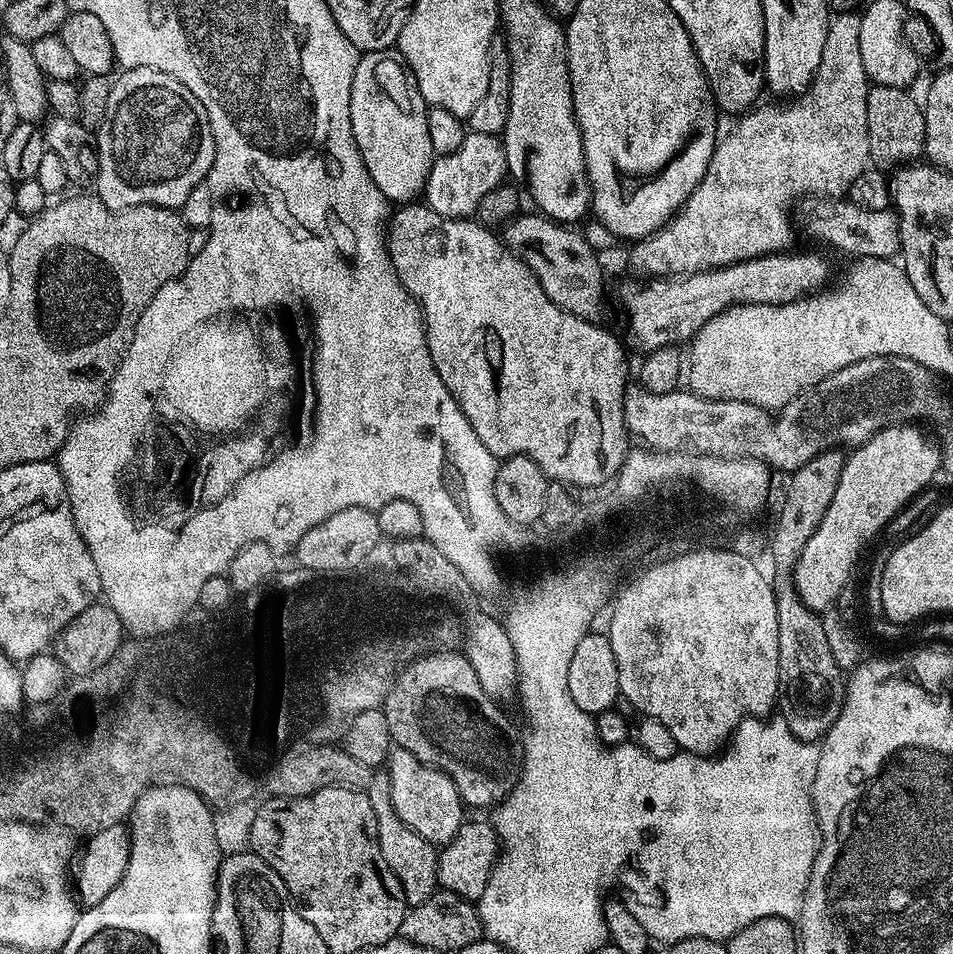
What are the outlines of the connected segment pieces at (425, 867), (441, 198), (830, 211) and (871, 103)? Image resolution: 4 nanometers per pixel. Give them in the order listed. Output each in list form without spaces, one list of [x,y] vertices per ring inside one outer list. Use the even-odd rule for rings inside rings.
[[[373,775],[366,791],[370,798],[370,806],[374,810],[374,818],[376,819],[374,835],[382,858],[400,883],[400,891],[404,893],[405,901],[409,905],[420,904],[423,900],[429,899],[438,888],[436,882],[437,849],[429,840],[422,838],[414,830],[410,830],[398,818],[388,793],[387,775]]]
[[[469,131],[456,150],[448,156],[436,156],[433,159],[422,196],[428,208],[438,214],[448,216],[451,220],[468,218],[475,213],[478,202],[482,202],[482,198],[486,198],[494,186],[505,183],[508,175],[501,137]]]
[[[809,196],[795,205],[794,224],[799,231],[801,228],[806,235],[851,258],[892,260],[900,252],[900,220],[891,207],[866,210],[847,198]]]
[[[881,84],[869,87],[866,98],[866,126],[870,138],[870,157],[877,165],[903,166],[919,161],[924,156],[926,142],[924,110],[921,101],[915,100],[910,93],[908,88]]]

